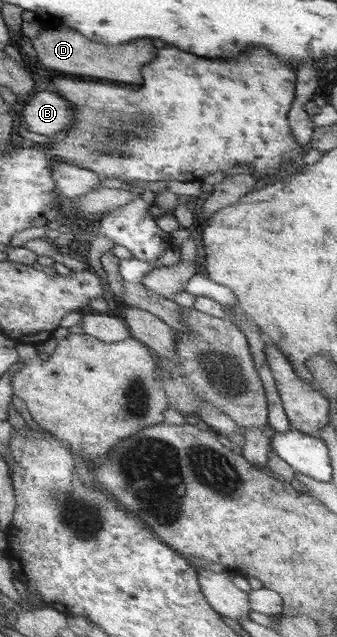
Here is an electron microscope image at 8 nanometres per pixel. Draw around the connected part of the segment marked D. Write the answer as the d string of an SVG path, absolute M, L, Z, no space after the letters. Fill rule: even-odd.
M47 26L40 37L31 41L32 46L38 51L38 61L47 70L54 74L76 74L76 76L92 76L102 80L118 80L126 84L144 84L142 78L142 66L156 60L158 48L152 40L136 40L122 46L108 46L108 44L96 44L76 32L74 28L60 28L52 30Z

